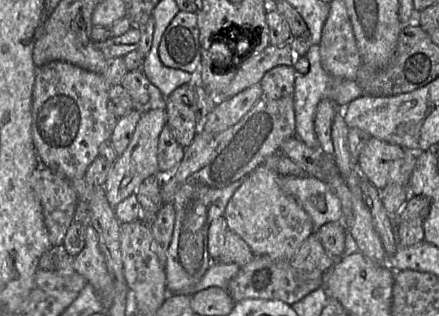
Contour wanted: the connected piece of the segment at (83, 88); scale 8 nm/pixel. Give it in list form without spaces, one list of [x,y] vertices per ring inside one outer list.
[[[65,61],[36,67],[32,94],[32,138],[40,163],[68,180],[84,178],[86,170],[99,155],[99,146],[108,140],[119,118],[108,108],[109,85],[102,74]]]

